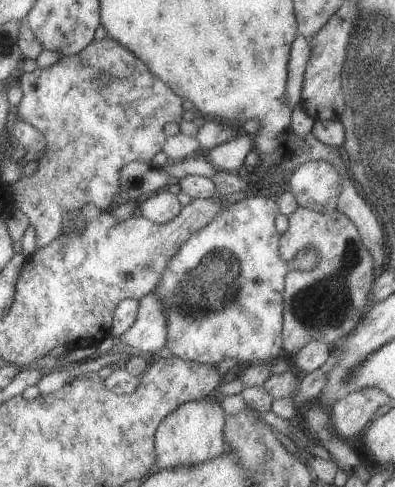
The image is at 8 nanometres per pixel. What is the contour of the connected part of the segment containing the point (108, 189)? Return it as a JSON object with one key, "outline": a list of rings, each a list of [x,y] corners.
{"outline":[[[105,36],[103,39],[94,40],[85,50],[80,53],[71,56],[62,56],[54,65],[50,67],[39,69],[34,71],[23,73],[18,80],[19,87],[23,90],[23,98],[18,107],[18,114],[20,118],[33,124],[35,128],[39,128],[45,138],[47,138],[46,152],[39,159],[38,169],[32,175],[20,178],[16,183],[11,185],[11,192],[14,192],[11,197],[15,202],[17,209],[22,210],[29,216],[32,225],[35,226],[38,234],[39,250],[45,248],[48,244],[51,244],[53,240],[59,238],[63,234],[63,223],[67,219],[67,213],[73,215],[75,212],[79,212],[81,208],[85,208],[87,204],[94,204],[100,211],[110,211],[114,207],[113,198],[121,192],[122,188],[118,181],[121,180],[121,170],[127,166],[130,162],[141,161],[149,163],[159,152],[164,152],[164,146],[167,142],[168,136],[165,134],[165,124],[169,122],[182,123],[183,120],[183,98],[181,95],[175,94],[161,78],[157,78],[149,68],[147,64],[141,60],[133,51],[125,48],[121,42],[113,40],[109,36]]]}

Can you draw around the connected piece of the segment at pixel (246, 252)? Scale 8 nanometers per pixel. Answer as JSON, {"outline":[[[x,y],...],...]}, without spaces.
{"outline":[[[253,193],[235,198],[209,226],[193,234],[179,254],[169,262],[155,294],[163,300],[169,336],[167,346],[172,354],[183,360],[201,364],[219,364],[227,358],[253,362],[278,362],[287,356],[283,346],[284,292],[286,277],[293,269],[281,256],[282,233],[276,226],[279,206],[275,200]]]}

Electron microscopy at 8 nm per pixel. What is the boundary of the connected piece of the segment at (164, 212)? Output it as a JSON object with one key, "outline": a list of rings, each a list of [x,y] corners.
{"outline":[[[168,188],[142,199],[138,205],[142,215],[157,222],[157,224],[171,222],[181,214],[184,207],[179,202],[179,198],[173,192],[169,192]]]}

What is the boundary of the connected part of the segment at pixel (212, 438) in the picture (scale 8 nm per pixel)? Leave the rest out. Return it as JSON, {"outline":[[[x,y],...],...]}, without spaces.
{"outline":[[[215,394],[201,400],[181,404],[161,422],[156,434],[158,470],[169,470],[175,466],[195,466],[209,462],[225,454],[225,426],[228,414],[222,403],[215,400]]]}

